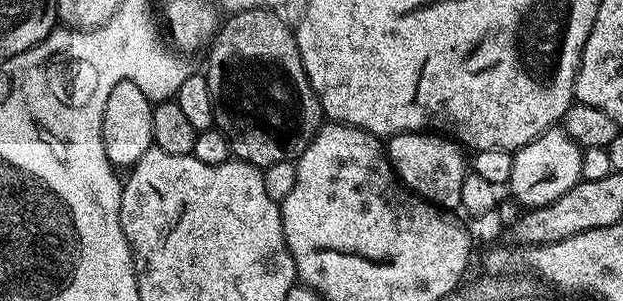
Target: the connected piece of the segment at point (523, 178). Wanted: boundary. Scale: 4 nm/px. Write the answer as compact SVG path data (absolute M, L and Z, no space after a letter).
M563 128L547 130L540 134L530 144L515 151L512 156L512 171L507 189L521 202L521 207L545 206L558 196L570 192L576 183L581 181L582 147L577 144Z

